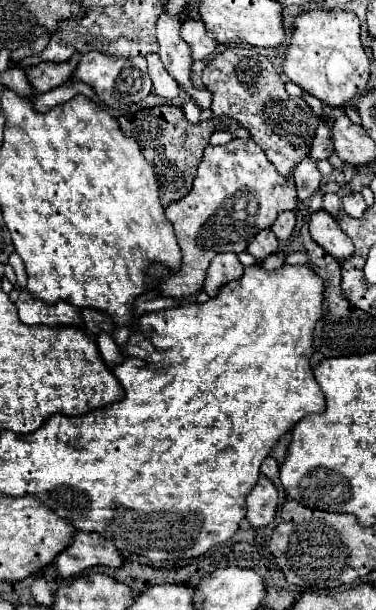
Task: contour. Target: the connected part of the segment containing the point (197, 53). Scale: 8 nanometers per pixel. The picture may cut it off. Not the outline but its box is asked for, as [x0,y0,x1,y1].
[181,17,217,61]

